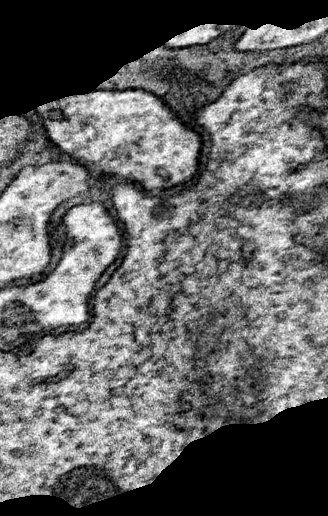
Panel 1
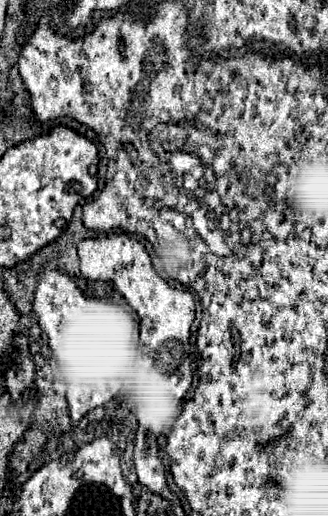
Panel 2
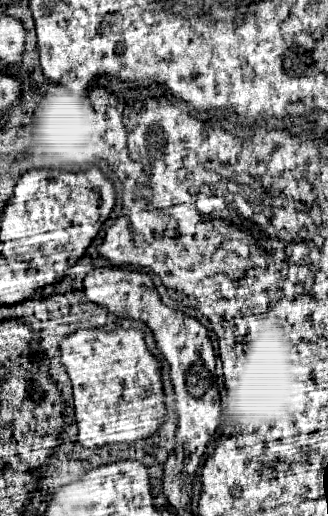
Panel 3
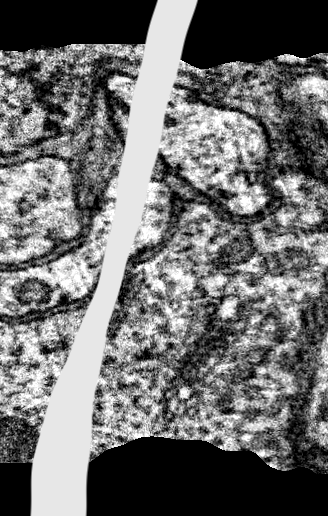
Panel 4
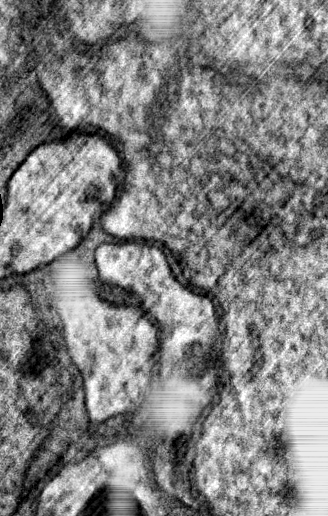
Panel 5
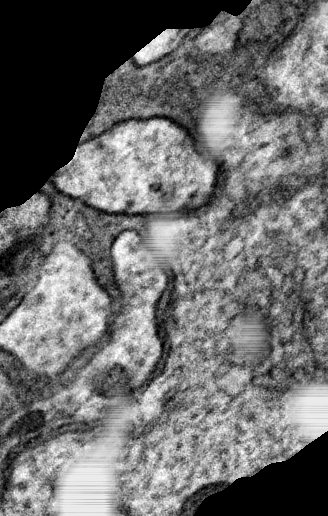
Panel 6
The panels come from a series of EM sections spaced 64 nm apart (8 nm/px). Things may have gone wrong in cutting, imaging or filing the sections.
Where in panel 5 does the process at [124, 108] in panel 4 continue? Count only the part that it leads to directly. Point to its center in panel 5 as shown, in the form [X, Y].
[53, 198]

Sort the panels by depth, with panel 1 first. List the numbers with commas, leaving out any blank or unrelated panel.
1, 2, 5, 6, 3, 4

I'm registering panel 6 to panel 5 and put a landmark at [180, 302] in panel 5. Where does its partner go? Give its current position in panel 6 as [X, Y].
[140, 329]

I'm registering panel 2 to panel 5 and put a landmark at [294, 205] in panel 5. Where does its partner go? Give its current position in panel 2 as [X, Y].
[275, 199]

